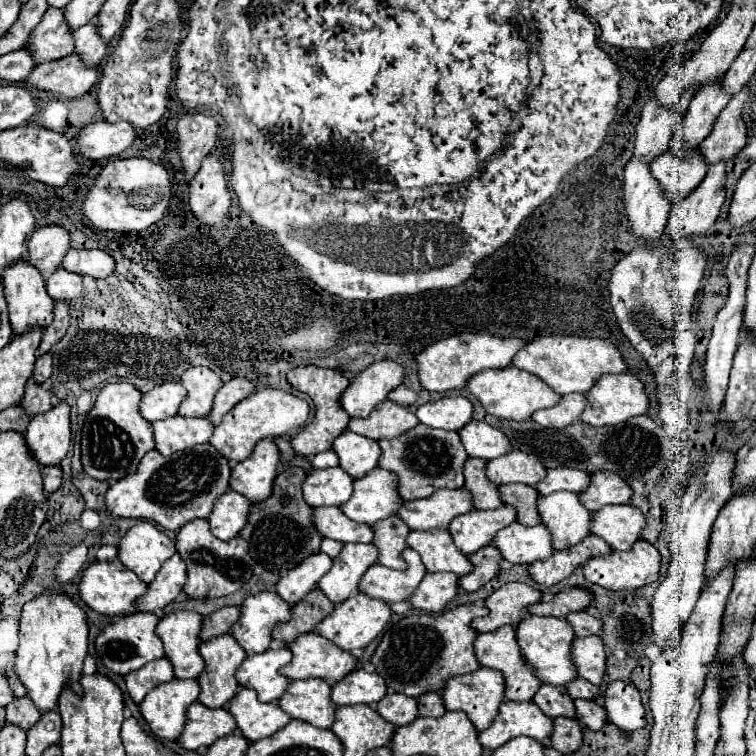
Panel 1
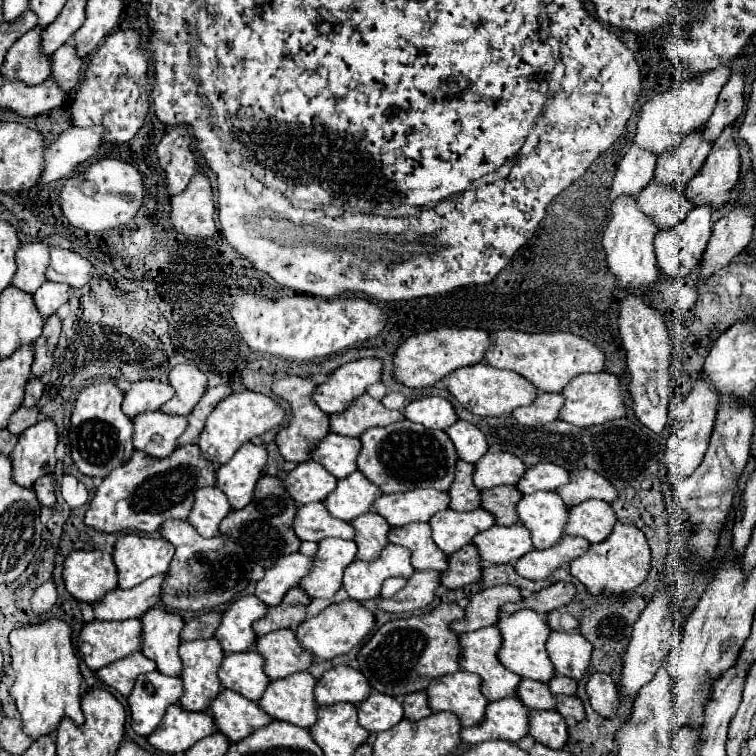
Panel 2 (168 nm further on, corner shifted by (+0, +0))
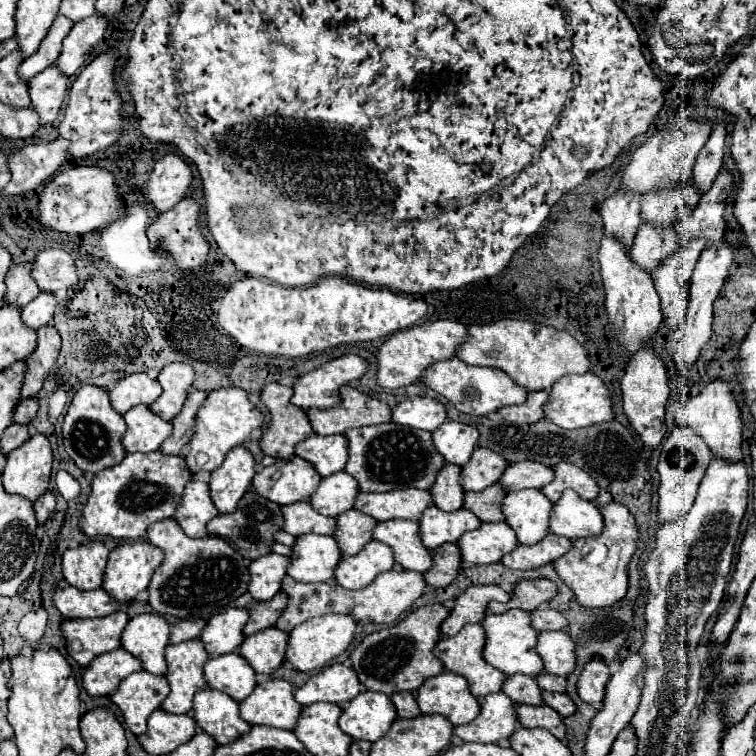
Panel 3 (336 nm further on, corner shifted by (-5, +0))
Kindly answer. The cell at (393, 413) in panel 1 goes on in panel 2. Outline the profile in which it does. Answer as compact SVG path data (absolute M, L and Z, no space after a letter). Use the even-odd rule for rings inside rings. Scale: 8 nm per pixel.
M362 395L344 413L330 415L330 431L348 437L360 437L370 427L384 427L396 421L404 421L402 411L386 409L382 401Z

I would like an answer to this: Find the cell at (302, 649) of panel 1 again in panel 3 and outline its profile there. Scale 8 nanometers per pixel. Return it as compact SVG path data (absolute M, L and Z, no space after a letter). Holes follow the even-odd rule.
M263 629L243 639L239 653L253 667L257 675L269 675L283 665L283 653L287 645L287 633L279 629Z

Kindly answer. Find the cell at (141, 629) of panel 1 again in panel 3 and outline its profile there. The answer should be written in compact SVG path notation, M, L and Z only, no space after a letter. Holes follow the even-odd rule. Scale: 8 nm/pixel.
M125 611L97 619L65 619L61 623L61 635L65 637L67 653L81 667L89 665L97 655L121 647L119 639L127 621Z

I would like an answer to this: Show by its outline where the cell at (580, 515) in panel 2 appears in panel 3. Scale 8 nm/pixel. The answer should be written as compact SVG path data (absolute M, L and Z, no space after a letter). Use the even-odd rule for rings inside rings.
M565 491L559 501L553 503L549 529L563 537L593 537L601 531L601 511L593 501L581 501L577 493Z

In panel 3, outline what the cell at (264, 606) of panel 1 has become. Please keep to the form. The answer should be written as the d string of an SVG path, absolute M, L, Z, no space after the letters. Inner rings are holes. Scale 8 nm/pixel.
M225 609L213 615L201 631L201 641L209 657L219 657L237 651L245 639L241 629L245 627L247 619L249 615L245 613L245 609Z

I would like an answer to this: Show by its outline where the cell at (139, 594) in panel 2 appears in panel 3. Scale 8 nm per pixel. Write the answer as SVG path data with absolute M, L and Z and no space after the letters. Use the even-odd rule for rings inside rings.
M71 585L57 587L53 591L53 605L67 619L87 619L87 617L105 617L109 613L127 609L127 605L115 605L115 601L103 591L81 591Z

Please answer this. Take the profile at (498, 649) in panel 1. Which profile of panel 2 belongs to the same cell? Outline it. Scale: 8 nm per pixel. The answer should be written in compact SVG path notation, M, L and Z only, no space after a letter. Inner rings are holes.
M484 627L472 633L466 633L460 637L460 647L462 647L462 669L476 673L482 677L482 691L486 693L488 701L498 701L506 697L516 697L518 695L518 685L520 677L512 671L508 671L500 661L498 661L498 651L502 645L502 633L496 627Z

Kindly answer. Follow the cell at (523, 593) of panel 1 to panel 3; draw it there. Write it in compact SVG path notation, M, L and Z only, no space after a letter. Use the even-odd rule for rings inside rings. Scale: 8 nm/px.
M471 585L457 599L449 617L441 623L439 631L445 637L455 635L467 623L481 623L485 617L485 607L489 601L509 601L509 593L497 585Z

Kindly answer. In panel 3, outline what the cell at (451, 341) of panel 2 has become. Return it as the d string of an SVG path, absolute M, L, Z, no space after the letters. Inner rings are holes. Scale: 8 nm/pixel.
M429 321L413 325L409 329L389 335L389 339L377 349L377 377L375 381L385 389L399 389L419 381L421 373L435 361L455 357L457 347L465 341L467 329L457 321Z

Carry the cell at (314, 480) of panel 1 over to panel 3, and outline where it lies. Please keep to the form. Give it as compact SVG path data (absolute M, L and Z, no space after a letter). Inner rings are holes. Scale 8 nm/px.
M299 457L279 459L269 467L263 467L251 481L251 489L279 505L289 505L297 501L307 501L317 489L317 477L313 465L301 461Z

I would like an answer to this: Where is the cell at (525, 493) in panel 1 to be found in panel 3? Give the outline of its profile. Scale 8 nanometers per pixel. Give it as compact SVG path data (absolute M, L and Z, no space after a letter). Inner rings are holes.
M489 485L479 493L465 493L463 509L471 511L481 521L503 521L501 517L501 497L505 491L501 485Z

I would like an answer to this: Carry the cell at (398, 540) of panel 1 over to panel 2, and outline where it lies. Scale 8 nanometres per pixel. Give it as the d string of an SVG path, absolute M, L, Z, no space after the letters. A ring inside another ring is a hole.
M366 513L364 517L358 517L352 521L356 529L356 545L358 545L358 559L362 561L374 561L380 557L382 549L390 543L388 533L390 525L388 521L378 513Z

